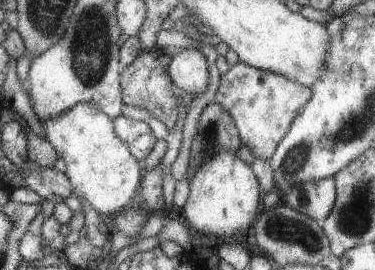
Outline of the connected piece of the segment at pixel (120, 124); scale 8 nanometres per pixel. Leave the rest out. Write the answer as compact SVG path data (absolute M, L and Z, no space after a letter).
M120 115L113 120L114 134L123 140L136 160L144 160L156 144L156 137L152 133L147 120L137 121Z

